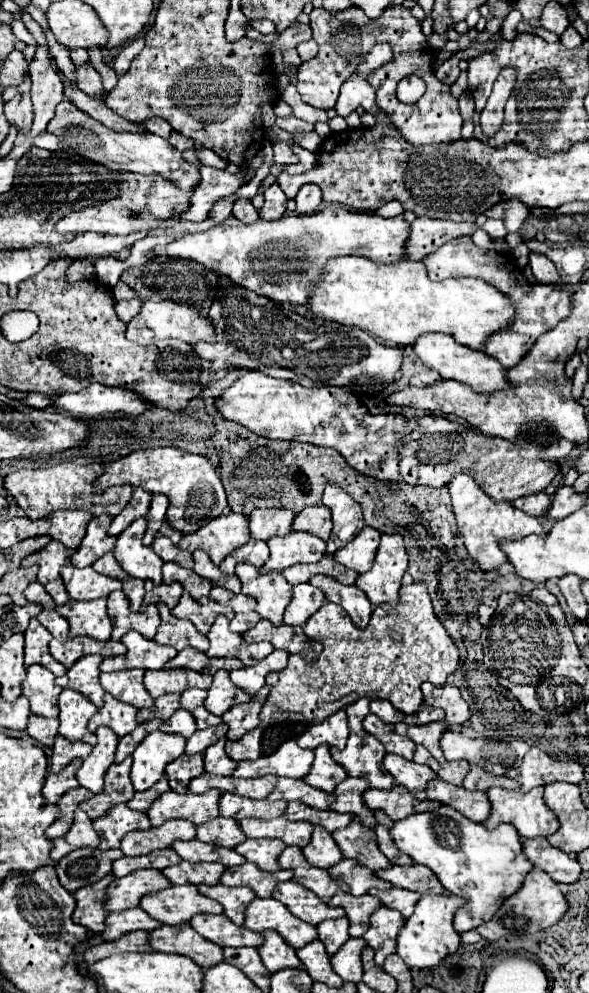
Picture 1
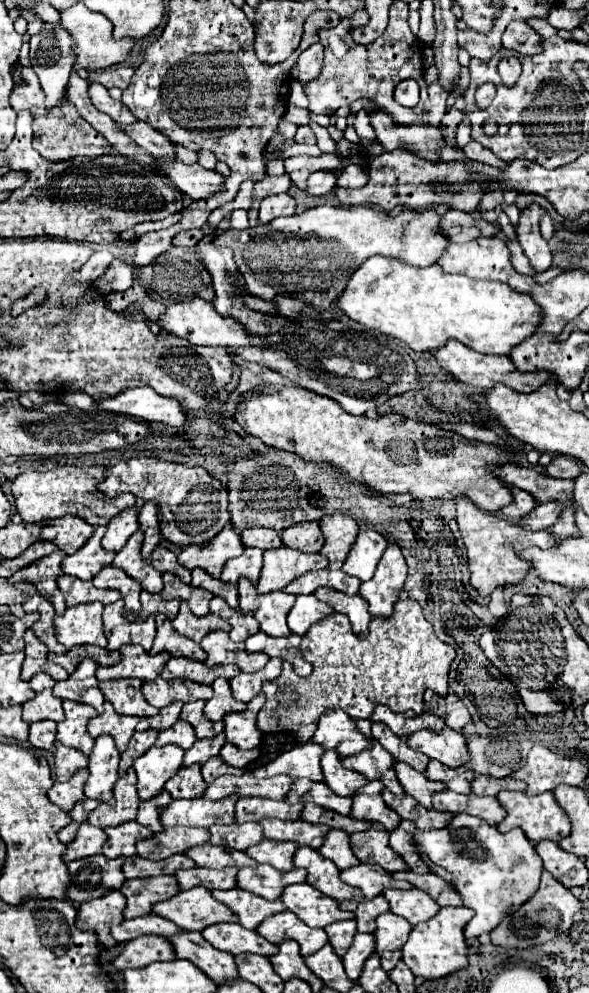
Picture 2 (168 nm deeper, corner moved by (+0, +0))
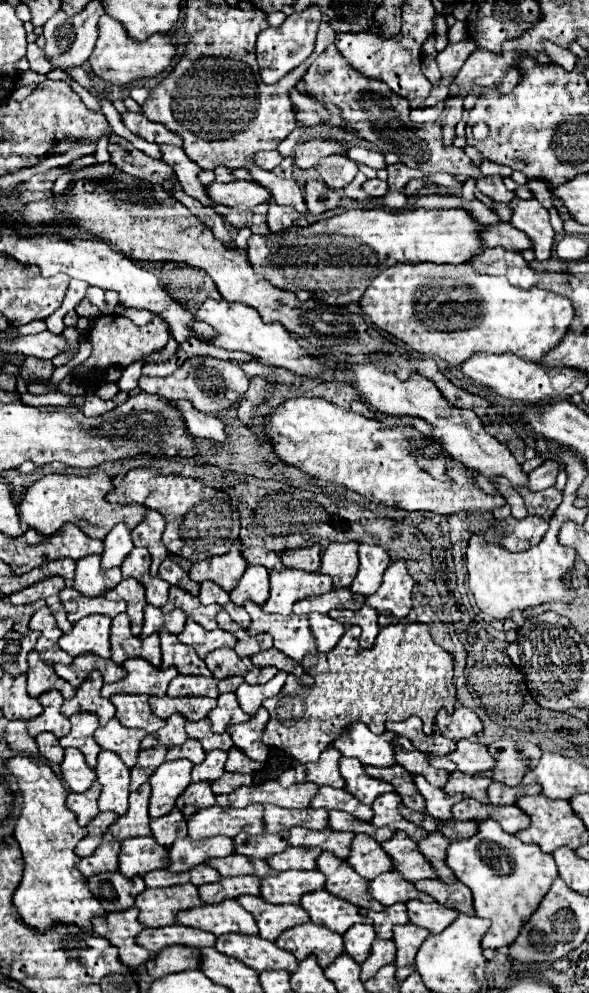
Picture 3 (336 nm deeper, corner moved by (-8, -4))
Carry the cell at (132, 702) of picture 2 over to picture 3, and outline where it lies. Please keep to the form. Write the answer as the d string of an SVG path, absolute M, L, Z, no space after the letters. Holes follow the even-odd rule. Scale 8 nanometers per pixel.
M115 694L111 702L117 708L117 720L127 728L143 728L147 734L163 728L165 720L157 718L147 702L147 694Z

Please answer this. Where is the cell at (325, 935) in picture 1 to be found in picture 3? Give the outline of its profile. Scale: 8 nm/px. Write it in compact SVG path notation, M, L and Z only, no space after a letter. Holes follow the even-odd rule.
M355 924L355 926L351 926L351 928L343 934L345 952L347 952L357 964L361 964L361 962L367 958L373 940L375 940L375 930L371 928L371 924Z

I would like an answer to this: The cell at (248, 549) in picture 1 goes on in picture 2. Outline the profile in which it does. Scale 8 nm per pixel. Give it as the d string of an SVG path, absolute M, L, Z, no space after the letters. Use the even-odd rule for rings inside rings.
M245 548L241 556L225 564L221 580L227 584L237 584L239 578L247 578L251 580L251 584L257 584L261 564L263 564L263 552L259 548Z

